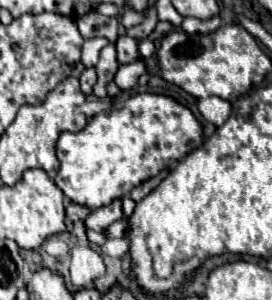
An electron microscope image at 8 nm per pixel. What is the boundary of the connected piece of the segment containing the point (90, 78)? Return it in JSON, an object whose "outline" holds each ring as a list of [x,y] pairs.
{"outline":[[[95,67],[85,69],[85,71],[81,73],[79,81],[81,81],[81,91],[83,91],[85,95],[89,95],[89,93],[91,93],[91,89],[93,89],[93,85],[97,83],[97,71],[95,71]]]}

